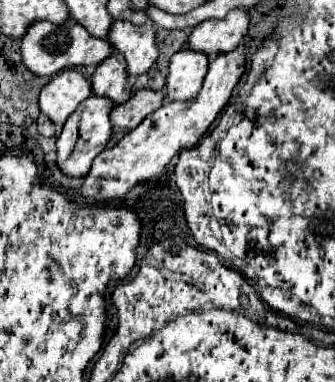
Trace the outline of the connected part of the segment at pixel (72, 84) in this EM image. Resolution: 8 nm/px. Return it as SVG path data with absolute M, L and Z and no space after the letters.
M65 69L55 75L39 95L39 109L55 125L65 123L65 119L77 109L77 105L91 95L91 83L75 69Z

